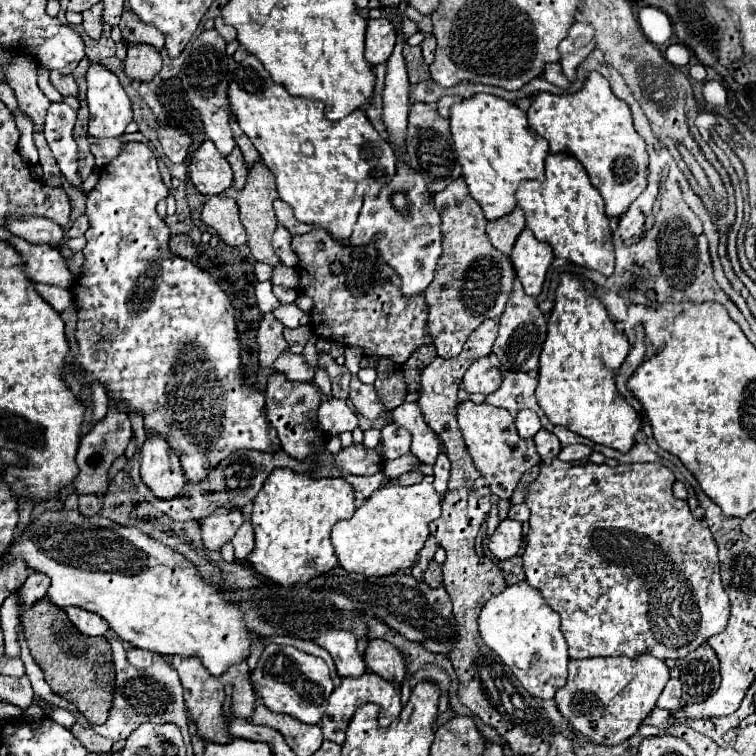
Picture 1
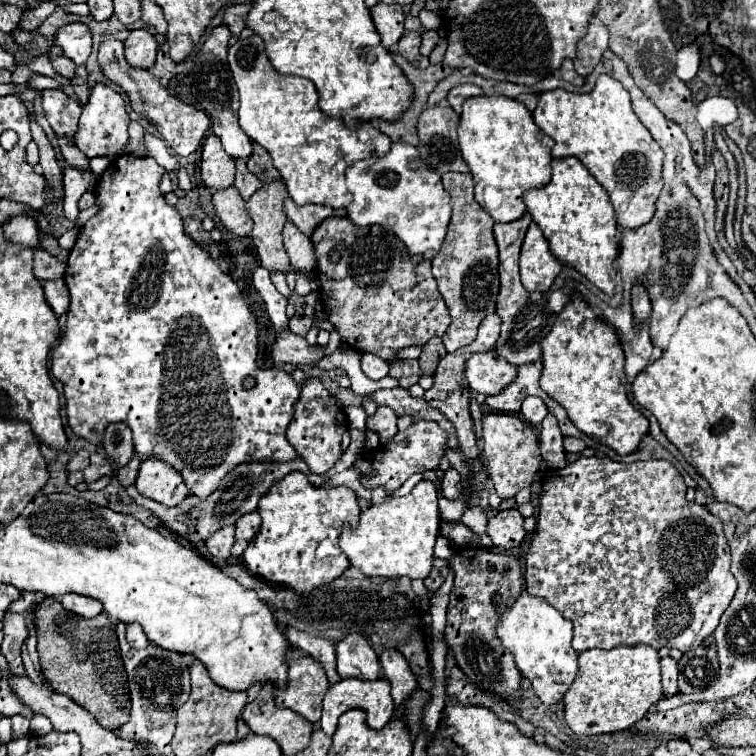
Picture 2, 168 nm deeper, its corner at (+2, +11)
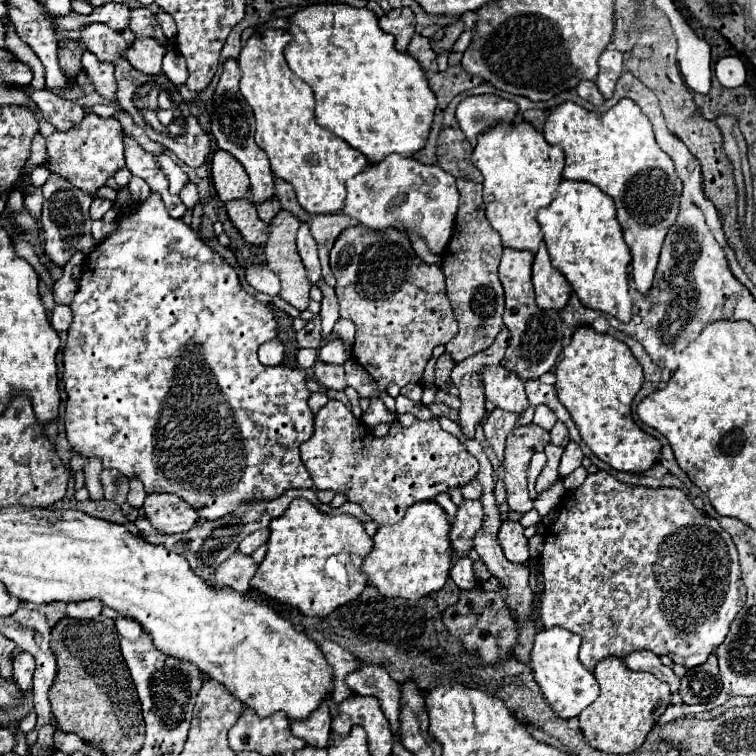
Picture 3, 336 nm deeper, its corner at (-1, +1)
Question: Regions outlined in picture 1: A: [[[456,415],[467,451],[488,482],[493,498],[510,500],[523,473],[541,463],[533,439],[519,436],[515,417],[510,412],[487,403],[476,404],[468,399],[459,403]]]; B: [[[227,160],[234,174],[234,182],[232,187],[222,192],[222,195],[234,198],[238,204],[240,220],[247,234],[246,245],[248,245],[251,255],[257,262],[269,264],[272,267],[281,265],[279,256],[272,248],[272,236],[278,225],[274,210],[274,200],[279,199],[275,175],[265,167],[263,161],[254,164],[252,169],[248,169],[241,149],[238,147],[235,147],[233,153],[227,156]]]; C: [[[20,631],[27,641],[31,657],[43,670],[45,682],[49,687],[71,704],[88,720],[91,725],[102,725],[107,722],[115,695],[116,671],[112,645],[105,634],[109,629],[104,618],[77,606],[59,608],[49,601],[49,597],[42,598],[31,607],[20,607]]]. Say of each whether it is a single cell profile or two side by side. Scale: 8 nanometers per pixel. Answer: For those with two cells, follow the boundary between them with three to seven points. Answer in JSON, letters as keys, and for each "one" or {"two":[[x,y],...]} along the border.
{"A":"one","B":{"two":[[248,169],[244,186],[241,189],[232,187]]},"C":{"two":[[64,608],[63,611],[68,619],[85,635],[102,636]]}}

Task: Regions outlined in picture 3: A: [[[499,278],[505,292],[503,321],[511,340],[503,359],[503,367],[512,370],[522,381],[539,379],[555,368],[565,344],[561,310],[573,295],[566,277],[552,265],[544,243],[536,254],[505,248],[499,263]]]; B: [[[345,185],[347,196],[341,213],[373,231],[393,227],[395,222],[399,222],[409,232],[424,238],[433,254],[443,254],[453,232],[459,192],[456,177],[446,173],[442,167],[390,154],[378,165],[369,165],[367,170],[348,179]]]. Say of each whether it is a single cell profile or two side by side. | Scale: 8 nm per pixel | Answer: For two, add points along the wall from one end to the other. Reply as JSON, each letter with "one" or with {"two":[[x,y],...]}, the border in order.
{"A":{"two":[[535,254],[531,264],[534,299],[542,308],[560,312]]},"B":"one"}

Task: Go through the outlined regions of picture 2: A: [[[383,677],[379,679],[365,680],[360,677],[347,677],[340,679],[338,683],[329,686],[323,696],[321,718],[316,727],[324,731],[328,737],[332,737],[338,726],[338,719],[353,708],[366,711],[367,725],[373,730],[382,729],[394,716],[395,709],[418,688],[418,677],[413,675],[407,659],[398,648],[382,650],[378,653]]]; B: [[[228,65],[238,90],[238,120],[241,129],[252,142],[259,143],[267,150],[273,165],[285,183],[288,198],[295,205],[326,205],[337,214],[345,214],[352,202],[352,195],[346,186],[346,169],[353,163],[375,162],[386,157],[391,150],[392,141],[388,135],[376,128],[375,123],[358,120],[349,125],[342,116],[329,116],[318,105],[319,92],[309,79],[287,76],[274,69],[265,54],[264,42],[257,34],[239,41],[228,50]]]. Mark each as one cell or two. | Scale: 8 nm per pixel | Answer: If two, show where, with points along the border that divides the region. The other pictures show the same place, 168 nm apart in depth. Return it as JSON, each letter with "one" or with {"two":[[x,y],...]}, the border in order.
{"A":{"two":[[382,677],[389,684],[395,708]]},"B":"one"}

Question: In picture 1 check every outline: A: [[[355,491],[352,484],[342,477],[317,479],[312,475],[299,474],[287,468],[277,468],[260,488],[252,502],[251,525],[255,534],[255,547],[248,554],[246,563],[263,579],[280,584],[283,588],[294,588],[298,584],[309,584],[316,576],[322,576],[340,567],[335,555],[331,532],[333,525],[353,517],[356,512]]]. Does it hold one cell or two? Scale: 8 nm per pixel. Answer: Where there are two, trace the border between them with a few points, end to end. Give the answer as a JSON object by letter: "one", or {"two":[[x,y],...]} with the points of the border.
{"A":"one"}

